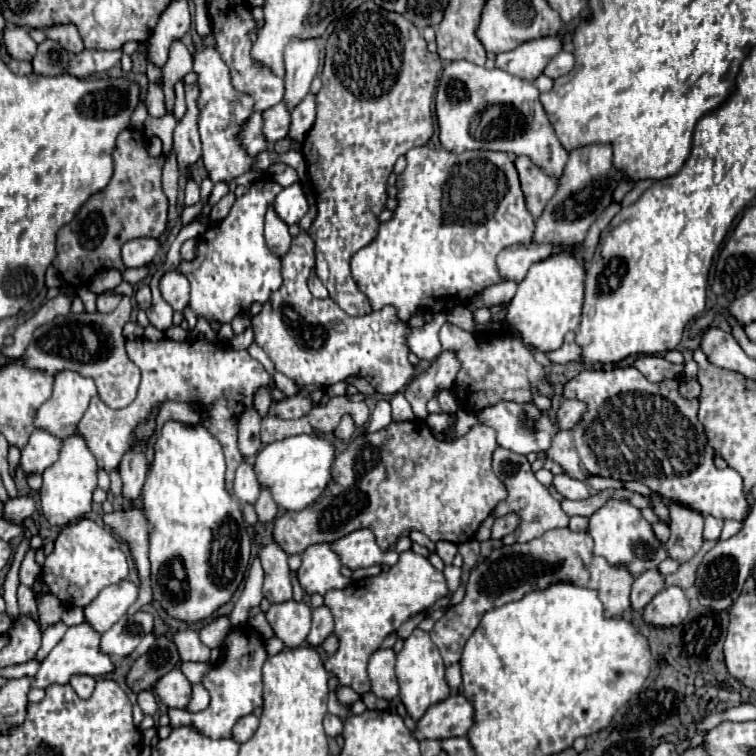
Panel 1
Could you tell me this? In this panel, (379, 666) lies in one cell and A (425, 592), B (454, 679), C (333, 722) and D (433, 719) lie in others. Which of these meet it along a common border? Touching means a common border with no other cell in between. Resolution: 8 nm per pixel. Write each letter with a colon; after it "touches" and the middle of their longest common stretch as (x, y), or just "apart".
A: touches (367, 670)
B: apart
C: apart
D: apart

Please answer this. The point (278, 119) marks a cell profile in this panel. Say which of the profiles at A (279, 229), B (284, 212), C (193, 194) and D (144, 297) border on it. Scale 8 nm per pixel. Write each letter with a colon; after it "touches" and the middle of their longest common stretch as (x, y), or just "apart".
A: apart
B: apart
C: apart
D: apart

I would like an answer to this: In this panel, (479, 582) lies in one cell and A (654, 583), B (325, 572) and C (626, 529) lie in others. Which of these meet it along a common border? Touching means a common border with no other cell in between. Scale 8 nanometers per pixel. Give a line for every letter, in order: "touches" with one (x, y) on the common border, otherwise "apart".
A: touches (629, 593)
B: apart
C: touches (605, 557)

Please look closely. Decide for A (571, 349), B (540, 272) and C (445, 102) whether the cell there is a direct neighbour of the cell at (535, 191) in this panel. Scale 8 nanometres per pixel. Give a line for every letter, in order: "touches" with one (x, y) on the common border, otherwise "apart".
A: apart
B: apart
C: touches (539, 167)

